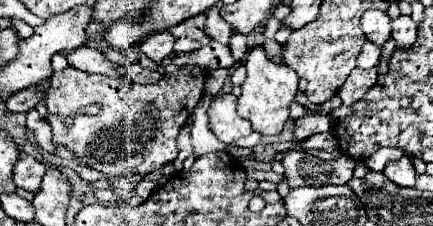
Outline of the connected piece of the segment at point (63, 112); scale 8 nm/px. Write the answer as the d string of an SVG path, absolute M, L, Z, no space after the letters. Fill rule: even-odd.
M73 67L63 69L61 73L51 75L51 91L47 95L47 121L53 129L53 143L67 147L83 165L107 175L107 177L129 177L135 173L149 175L159 171L163 165L171 163L177 157L177 135L185 121L189 119L193 107L203 97L207 73L199 67L179 67L177 73L163 77L155 85L139 85L125 79L111 79L95 73L85 73ZM65 119L71 119L71 125L65 125Z

